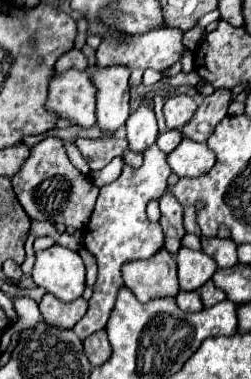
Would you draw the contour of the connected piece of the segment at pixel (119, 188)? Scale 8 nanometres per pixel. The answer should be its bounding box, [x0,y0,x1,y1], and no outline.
[73,144,171,340]

